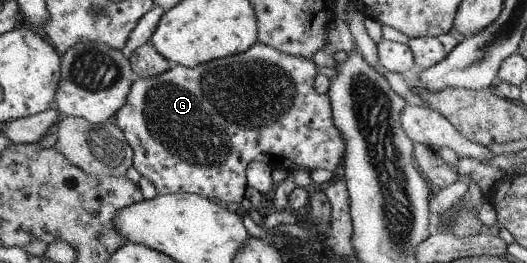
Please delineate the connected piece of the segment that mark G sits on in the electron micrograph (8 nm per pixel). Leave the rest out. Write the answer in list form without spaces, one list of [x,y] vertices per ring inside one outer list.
[[[254,43],[248,50],[222,59],[211,60],[209,63],[195,65],[194,68],[173,64],[166,72],[158,76],[151,76],[145,79],[134,79],[124,104],[116,112],[116,124],[124,139],[130,145],[133,152],[131,166],[144,176],[154,187],[156,194],[178,194],[188,193],[201,196],[202,198],[216,201],[225,206],[226,204],[238,204],[244,198],[246,183],[244,181],[244,170],[250,161],[265,161],[277,159],[276,166],[280,170],[318,170],[324,169],[328,172],[333,170],[342,161],[342,152],[346,142],[342,140],[340,132],[332,124],[332,111],[330,110],[330,100],[325,94],[318,94],[313,86],[314,68],[311,60],[302,56],[292,56],[278,52],[276,48],[266,46],[262,43]]]

